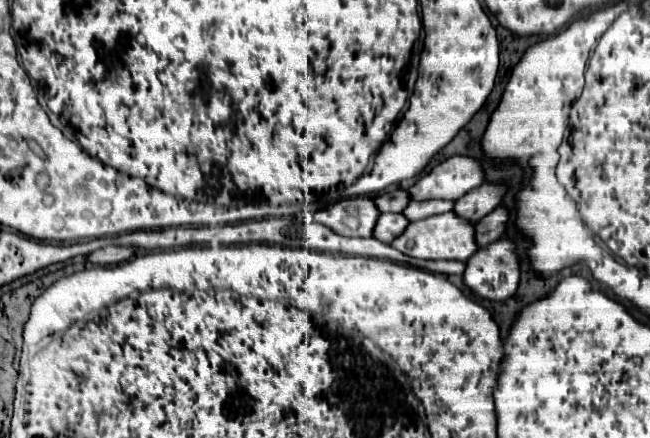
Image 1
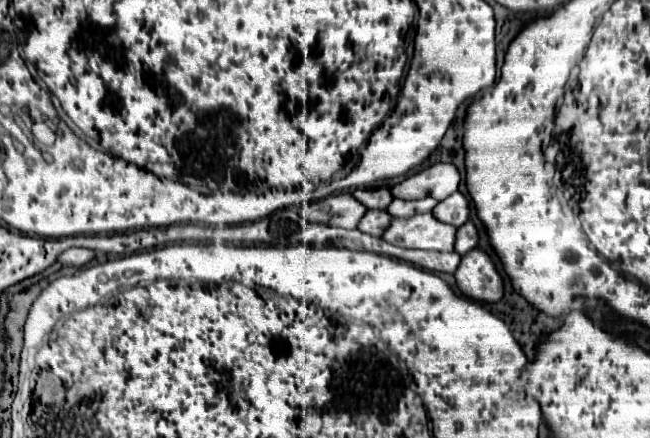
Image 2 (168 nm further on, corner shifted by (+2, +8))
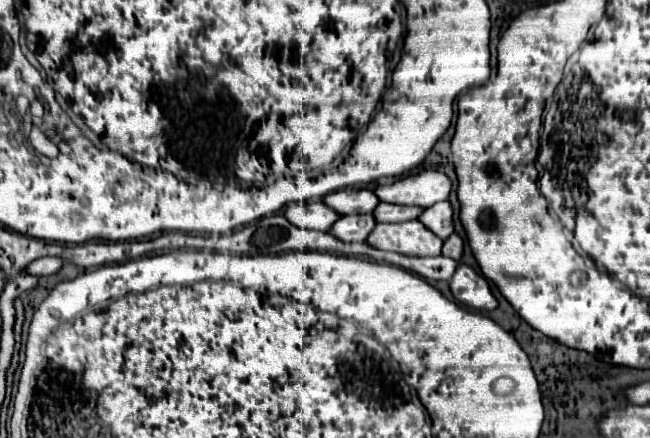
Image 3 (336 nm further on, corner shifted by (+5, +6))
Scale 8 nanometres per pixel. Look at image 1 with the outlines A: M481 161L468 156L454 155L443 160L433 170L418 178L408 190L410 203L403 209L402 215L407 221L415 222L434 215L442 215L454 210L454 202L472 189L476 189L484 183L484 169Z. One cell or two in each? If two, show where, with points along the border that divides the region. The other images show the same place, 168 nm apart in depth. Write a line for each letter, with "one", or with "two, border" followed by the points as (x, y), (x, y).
A: two, border (410, 200), (437, 198), (450, 199), (453, 202)

